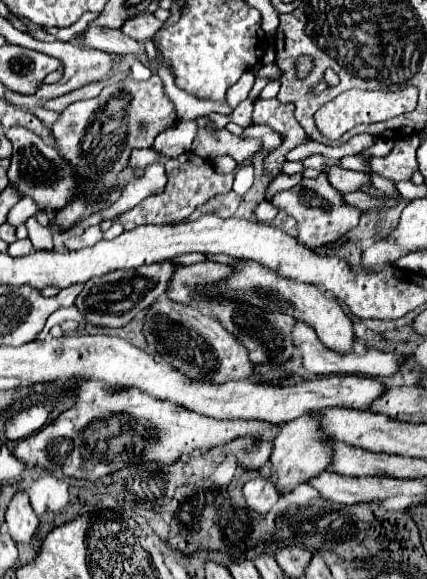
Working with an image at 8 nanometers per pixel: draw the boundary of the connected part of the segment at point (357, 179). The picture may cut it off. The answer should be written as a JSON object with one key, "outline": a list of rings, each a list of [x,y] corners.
{"outline":[[[336,165],[326,167],[328,181],[332,181],[332,187],[336,187],[342,193],[354,193],[360,191],[366,183],[370,183],[370,175],[362,171],[346,171]]]}

